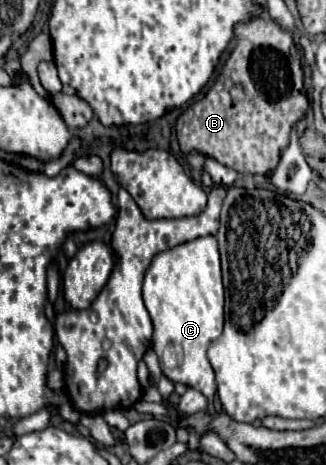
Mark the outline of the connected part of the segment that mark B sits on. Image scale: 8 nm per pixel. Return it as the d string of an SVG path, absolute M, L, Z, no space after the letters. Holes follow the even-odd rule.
M251 18L247 22L235 24L235 48L225 60L215 84L207 90L207 94L193 102L175 124L181 152L201 152L239 174L265 174L273 170L281 158L281 152L289 144L289 132L295 122L301 120L305 110L309 108L305 88L303 88L303 70L301 70L301 52L293 42L293 34L281 30L271 18ZM231 84L239 84L243 88L243 96L235 102L231 96Z

